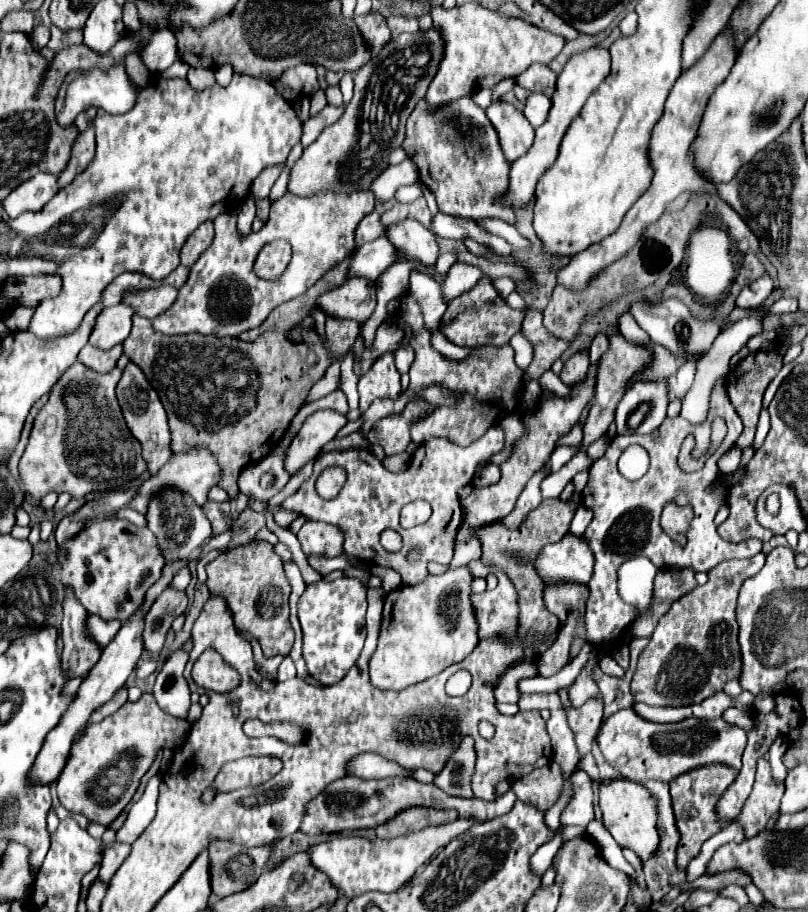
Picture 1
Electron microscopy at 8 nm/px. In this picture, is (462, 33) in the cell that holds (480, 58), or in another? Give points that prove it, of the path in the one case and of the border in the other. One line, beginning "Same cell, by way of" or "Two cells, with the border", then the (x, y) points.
Same cell, by way of (467, 47)

